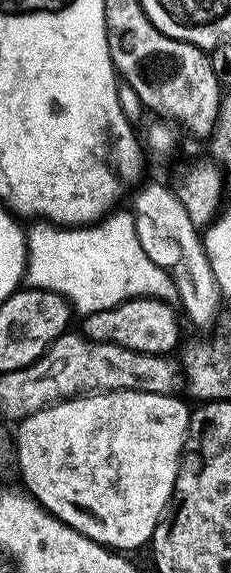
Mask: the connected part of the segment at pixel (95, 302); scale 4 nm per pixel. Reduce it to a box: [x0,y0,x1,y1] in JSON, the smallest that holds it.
[26,214,175,314]

